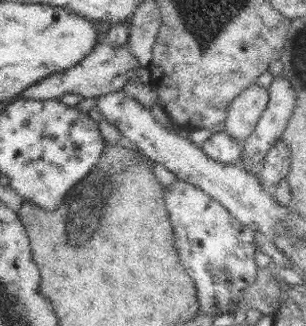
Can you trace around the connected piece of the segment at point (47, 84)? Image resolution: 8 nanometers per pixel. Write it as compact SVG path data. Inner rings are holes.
M98 42L91 52L73 67L55 72L35 82L20 94L25 99L37 101L51 98L60 99L66 93L75 93L75 95L81 95L83 98L97 98L101 95L107 95L107 93L123 90L129 79L137 77L138 67L139 61L135 59L135 55L131 55L131 49L127 45L114 47L108 43Z

